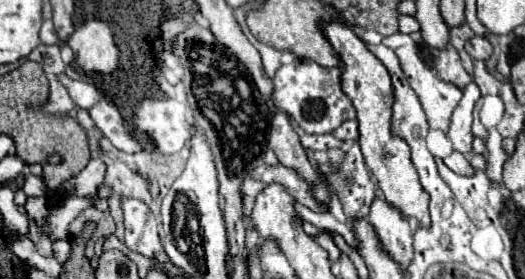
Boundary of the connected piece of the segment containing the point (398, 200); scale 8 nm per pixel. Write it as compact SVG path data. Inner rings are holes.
M329 20L321 22L321 30L329 44L339 54L343 64L341 68L341 88L353 102L357 110L359 122L359 146L365 156L365 164L369 166L371 174L375 176L379 190L383 192L385 200L399 208L405 216L413 216L419 224L429 226L429 194L419 182L417 170L409 160L409 146L391 134L391 102L393 102L393 86L387 68L381 64L377 56L373 56L365 42L353 32L353 28L343 20Z

